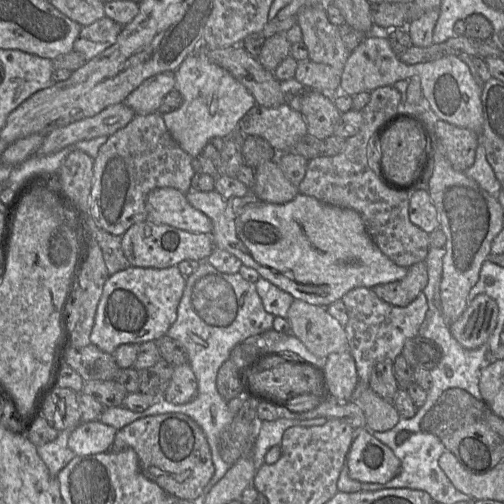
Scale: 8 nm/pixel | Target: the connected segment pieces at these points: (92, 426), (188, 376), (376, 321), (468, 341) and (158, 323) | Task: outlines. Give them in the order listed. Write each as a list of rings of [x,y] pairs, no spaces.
[[[100,420],[81,422],[70,434],[68,447],[77,455],[85,456],[111,449],[117,429]]]
[[[189,363],[174,366],[163,398],[170,403],[185,404],[192,401],[197,393],[197,379]]]
[[[365,287],[350,290],[341,300],[348,316],[344,330],[349,352],[357,370],[358,383],[352,400],[357,402],[357,395],[369,387],[373,367],[386,359],[394,361],[401,354],[405,342],[418,336],[418,331],[428,311],[428,303],[426,296],[421,292],[408,306],[395,307],[382,301],[372,289]]]
[[[486,294],[477,295],[462,315],[449,325],[456,341],[466,349],[477,349],[487,342],[498,322],[499,308]]]
[[[177,266],[164,269],[129,268],[110,275],[99,300],[90,334],[92,344],[114,354],[121,344],[156,341],[167,334],[177,319],[177,309],[186,284],[186,277]]]

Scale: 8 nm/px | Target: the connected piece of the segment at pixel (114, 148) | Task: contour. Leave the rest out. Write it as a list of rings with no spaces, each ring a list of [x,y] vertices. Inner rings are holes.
[[[159,112],[135,115],[125,127],[107,138],[94,159],[89,211],[92,227],[101,228],[115,236],[123,236],[133,224],[148,219],[146,199],[152,190],[171,187],[186,194],[191,190],[191,181],[194,174],[193,157],[185,152],[174,140],[162,115]]]

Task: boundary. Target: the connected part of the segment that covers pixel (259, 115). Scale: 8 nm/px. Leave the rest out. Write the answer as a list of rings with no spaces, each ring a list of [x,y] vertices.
[[[287,102],[273,108],[256,104],[240,120],[238,129],[245,136],[264,138],[277,153],[292,150],[308,134],[302,113],[296,104]]]

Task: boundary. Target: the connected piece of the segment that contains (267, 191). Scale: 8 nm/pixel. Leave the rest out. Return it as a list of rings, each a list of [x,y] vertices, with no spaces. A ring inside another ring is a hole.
[[[277,159],[267,161],[255,169],[256,184],[251,192],[260,200],[272,204],[284,204],[299,193],[281,170]]]

